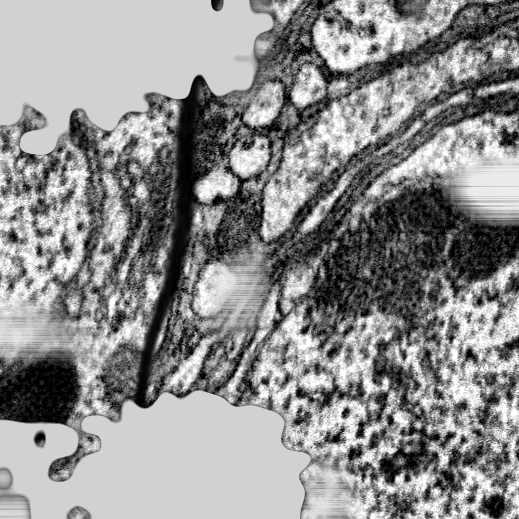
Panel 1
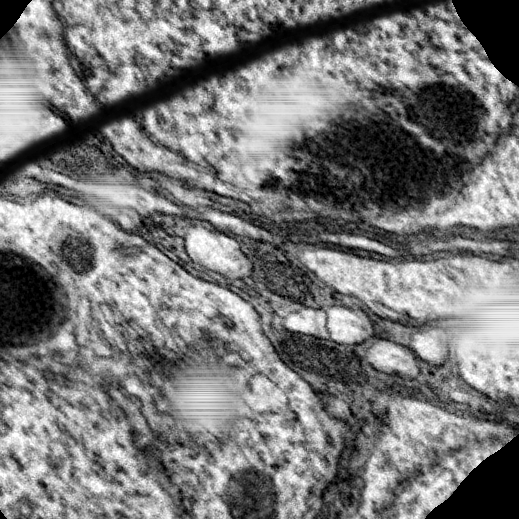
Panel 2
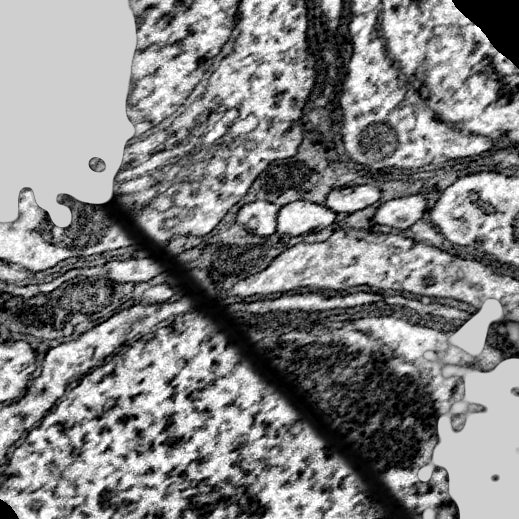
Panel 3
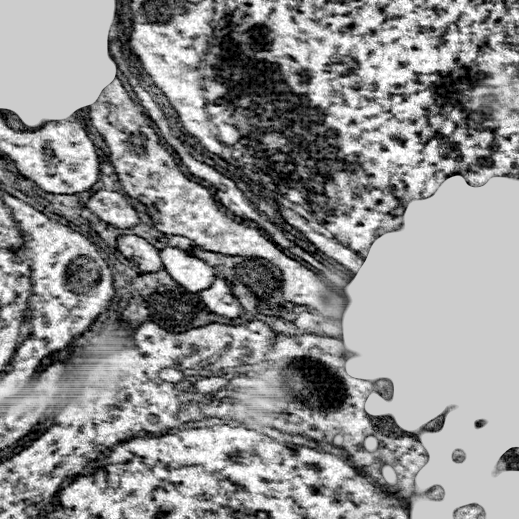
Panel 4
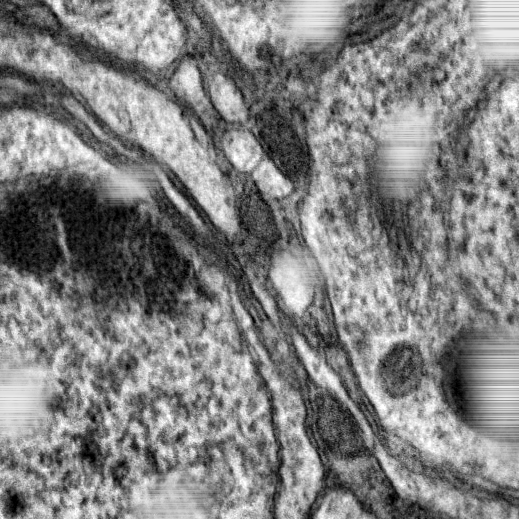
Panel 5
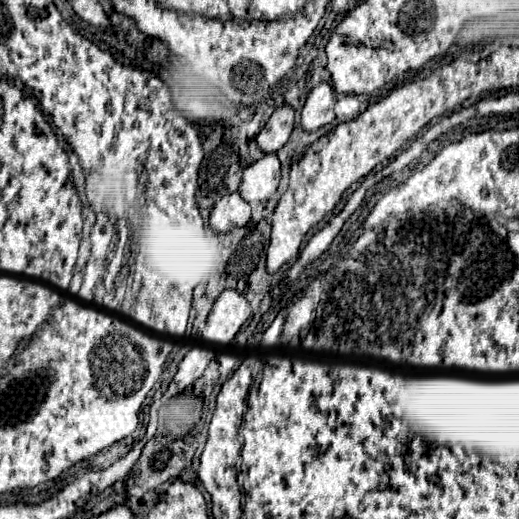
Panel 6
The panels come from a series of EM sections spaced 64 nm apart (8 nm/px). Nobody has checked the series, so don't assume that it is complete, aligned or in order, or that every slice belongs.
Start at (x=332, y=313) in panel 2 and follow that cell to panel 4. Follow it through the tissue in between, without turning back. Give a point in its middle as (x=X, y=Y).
(x=197, y=277)

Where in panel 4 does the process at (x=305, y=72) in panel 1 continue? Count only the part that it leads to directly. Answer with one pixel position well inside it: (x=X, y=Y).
(x=110, y=206)

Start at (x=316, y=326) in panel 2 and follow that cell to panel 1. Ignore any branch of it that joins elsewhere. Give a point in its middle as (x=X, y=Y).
(x=218, y=185)

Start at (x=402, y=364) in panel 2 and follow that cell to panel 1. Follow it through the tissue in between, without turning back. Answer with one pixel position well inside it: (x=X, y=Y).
(x=264, y=109)

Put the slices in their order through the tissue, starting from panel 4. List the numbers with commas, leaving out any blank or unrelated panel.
4, 3, 6, 1, 5, 2

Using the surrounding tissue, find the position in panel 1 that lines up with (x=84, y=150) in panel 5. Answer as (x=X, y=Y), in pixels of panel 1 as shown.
(x=426, y=149)

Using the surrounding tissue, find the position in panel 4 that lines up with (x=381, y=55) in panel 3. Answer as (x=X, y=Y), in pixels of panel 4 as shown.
(x=20, y=334)

